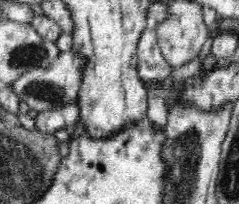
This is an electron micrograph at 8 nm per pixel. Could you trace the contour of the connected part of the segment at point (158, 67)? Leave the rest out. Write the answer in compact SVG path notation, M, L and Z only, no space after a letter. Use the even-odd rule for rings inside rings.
M152 25L146 27L138 41L137 59L138 76L145 87L148 87L148 83L162 83L164 79L172 77L172 66L161 52Z

